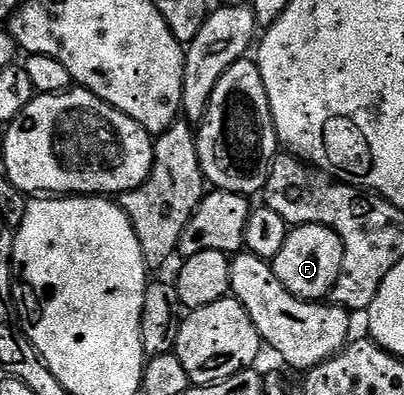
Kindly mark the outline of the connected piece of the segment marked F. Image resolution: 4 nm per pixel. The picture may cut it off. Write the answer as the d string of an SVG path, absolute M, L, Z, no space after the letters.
M302 224L293 227L288 233L282 250L270 261L274 274L290 294L300 300L320 302L331 293L336 285L336 279L342 270L344 257L344 243L338 238L334 230L321 224Z

